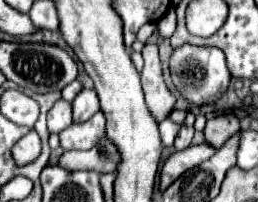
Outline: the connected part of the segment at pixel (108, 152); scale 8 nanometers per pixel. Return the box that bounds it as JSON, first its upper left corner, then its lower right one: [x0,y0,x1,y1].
[58,137,120,175]

